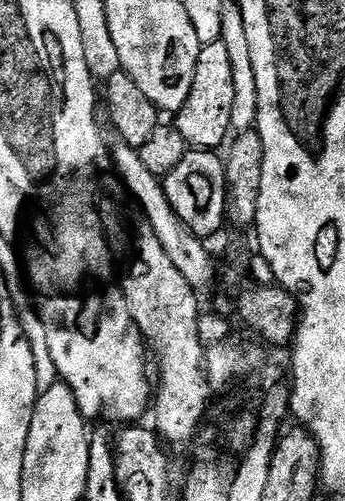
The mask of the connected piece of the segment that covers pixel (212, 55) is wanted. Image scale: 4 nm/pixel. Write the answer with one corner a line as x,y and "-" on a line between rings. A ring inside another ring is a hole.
223,41
201,46
200,70
187,103
176,114
175,124
189,141
190,146
201,151
217,151
220,145
230,140
231,111
235,102
235,75
232,74
231,58

